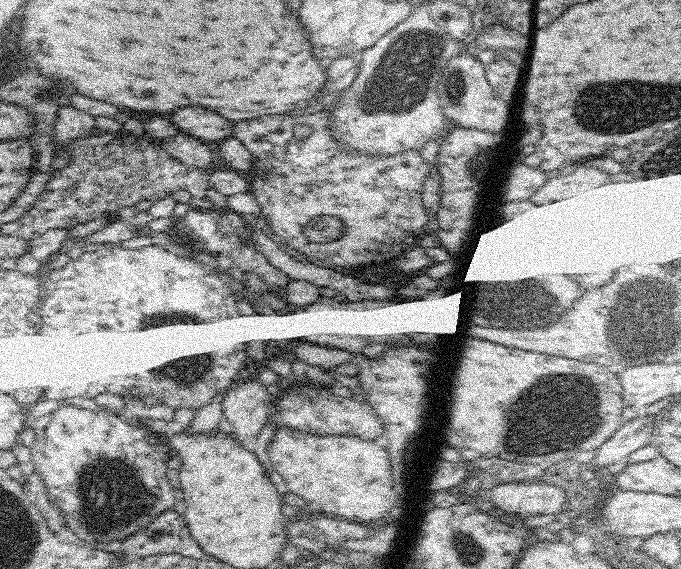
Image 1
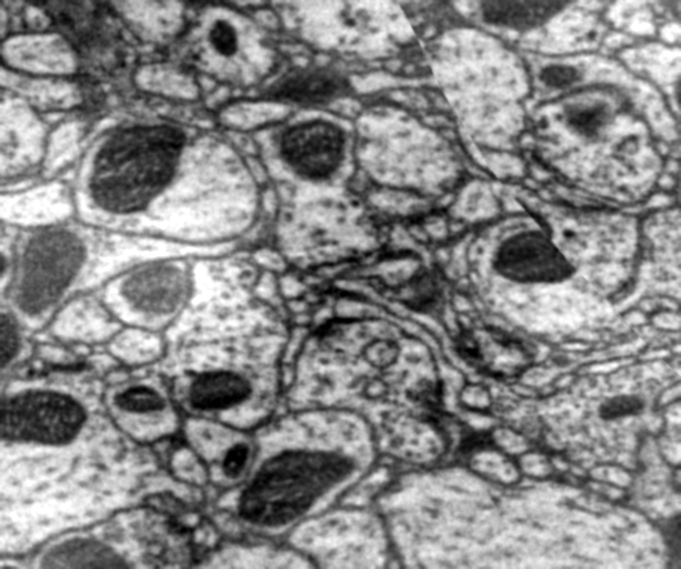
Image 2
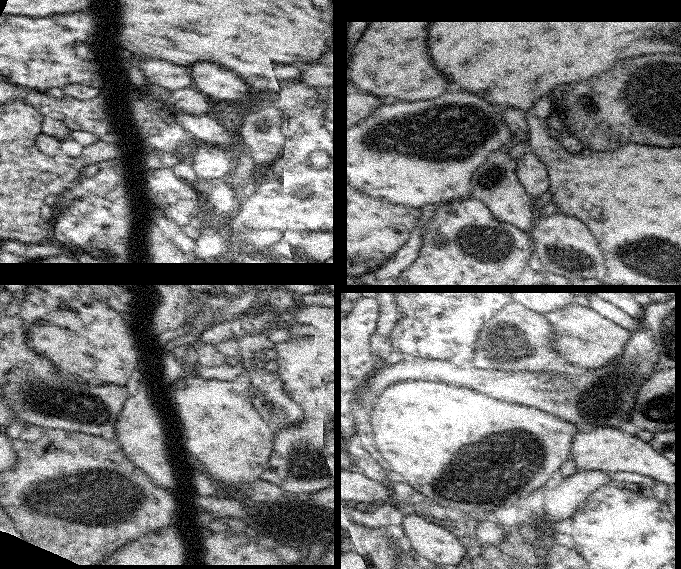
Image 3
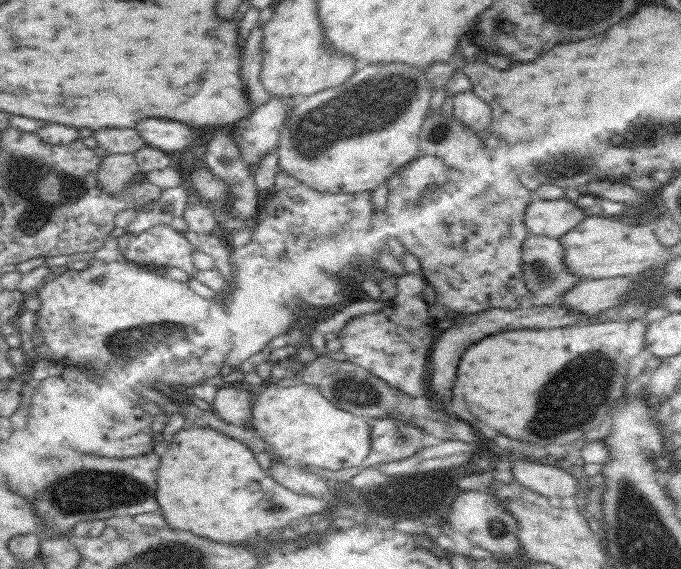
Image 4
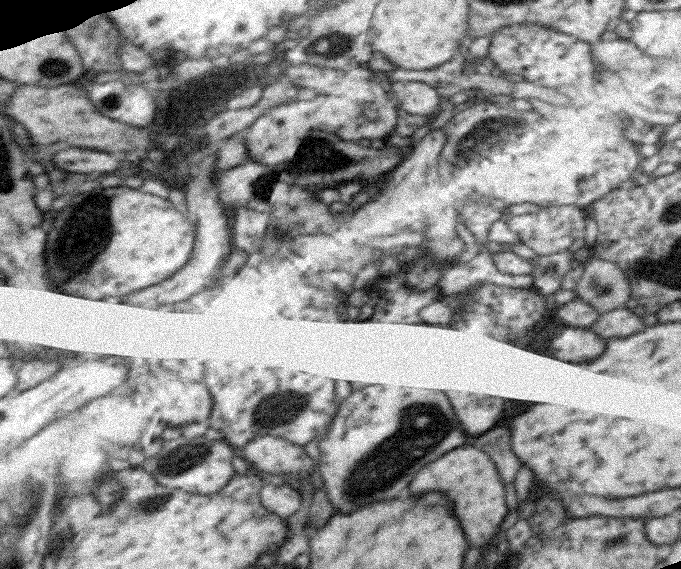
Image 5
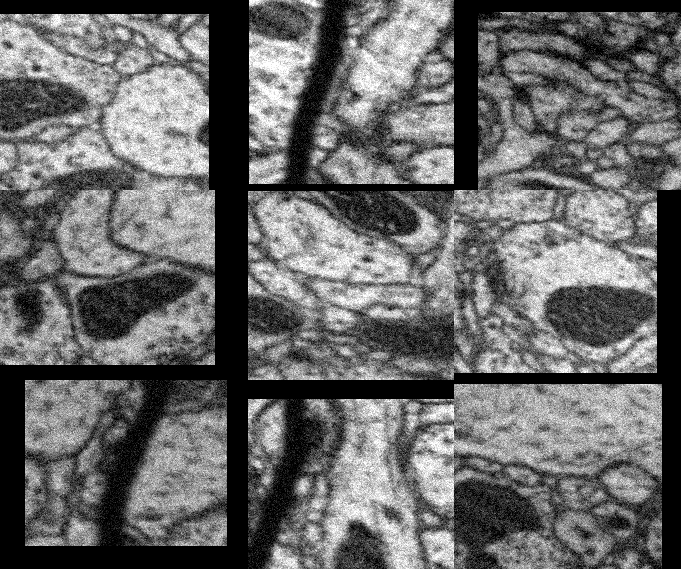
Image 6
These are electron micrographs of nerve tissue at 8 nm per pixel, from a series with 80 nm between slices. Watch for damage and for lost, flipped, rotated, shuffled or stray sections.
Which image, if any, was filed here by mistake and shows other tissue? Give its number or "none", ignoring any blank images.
none

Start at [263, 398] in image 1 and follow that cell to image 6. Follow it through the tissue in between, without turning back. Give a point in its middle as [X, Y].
[198, 40]

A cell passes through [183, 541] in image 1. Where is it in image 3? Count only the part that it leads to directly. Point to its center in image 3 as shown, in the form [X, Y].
[38, 397]

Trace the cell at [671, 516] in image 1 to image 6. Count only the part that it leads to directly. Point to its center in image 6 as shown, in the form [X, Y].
[445, 548]

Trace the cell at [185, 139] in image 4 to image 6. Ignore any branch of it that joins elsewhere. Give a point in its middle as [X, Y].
[630, 485]

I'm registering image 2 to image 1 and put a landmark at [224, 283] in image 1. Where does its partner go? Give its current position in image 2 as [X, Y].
[481, 303]

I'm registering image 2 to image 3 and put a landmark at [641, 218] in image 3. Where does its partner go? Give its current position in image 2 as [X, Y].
[76, 454]

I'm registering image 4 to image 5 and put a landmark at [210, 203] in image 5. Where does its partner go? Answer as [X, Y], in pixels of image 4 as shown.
[432, 399]

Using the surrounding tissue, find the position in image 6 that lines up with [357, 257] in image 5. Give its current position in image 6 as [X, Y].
[624, 101]

